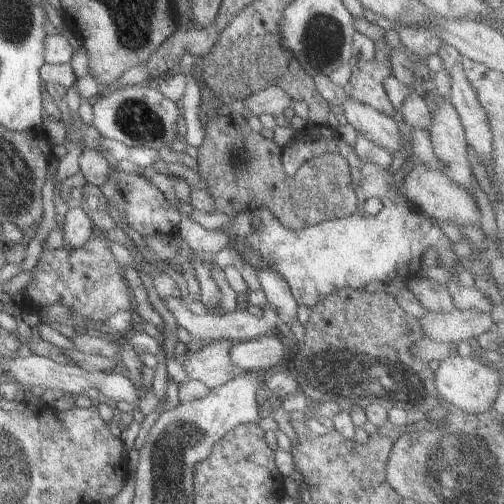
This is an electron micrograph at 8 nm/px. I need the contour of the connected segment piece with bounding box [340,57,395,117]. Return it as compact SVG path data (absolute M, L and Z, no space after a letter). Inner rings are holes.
M376 57L369 61L360 60L351 67L351 71L350 79L342 87L340 96L345 98L346 95L346 98L350 97L393 117L395 108L384 90L384 80L393 74L391 62L378 62Z

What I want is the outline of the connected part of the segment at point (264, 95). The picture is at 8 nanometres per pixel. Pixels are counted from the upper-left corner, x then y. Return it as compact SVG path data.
M269 86L262 89L245 100L245 109L249 114L254 114L259 117L260 115L272 115L275 117L283 114L284 110L291 106L291 98L276 86Z

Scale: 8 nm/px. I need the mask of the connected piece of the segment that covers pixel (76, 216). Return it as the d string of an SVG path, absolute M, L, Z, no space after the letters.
M74 202L70 205L66 216L64 216L62 231L63 246L66 246L69 251L82 248L88 242L88 239L92 237L91 220L86 216L80 203Z

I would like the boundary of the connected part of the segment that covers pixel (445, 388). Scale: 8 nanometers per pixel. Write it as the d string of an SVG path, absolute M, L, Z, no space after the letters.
M458 354L447 356L440 361L440 366L434 373L434 384L441 400L446 400L454 407L470 414L480 414L487 411L494 404L500 392L500 366L485 364L479 354L469 358Z

